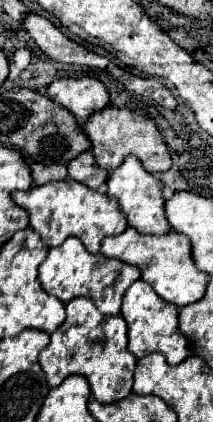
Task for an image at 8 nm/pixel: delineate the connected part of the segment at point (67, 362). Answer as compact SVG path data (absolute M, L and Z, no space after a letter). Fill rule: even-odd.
M77 297L65 305L67 319L51 335L51 343L39 353L49 387L57 387L69 375L83 375L99 403L117 403L131 393L137 359L127 351L127 325L121 315L103 315L91 299Z

